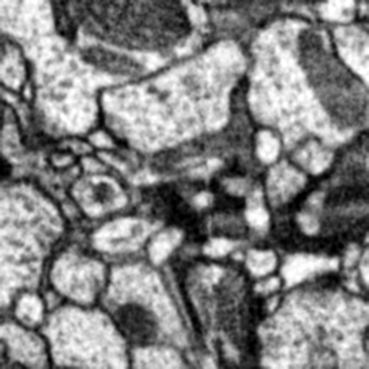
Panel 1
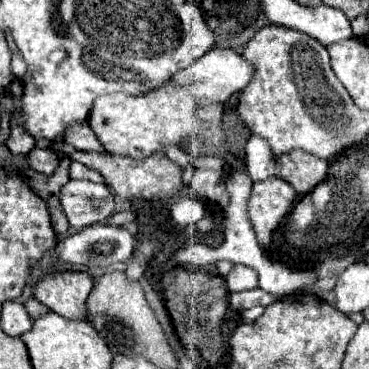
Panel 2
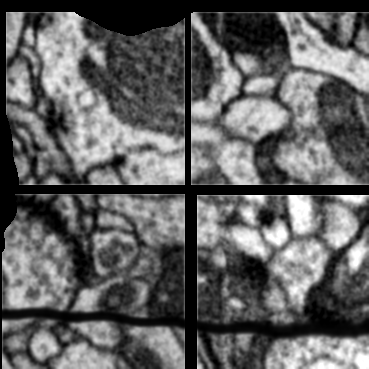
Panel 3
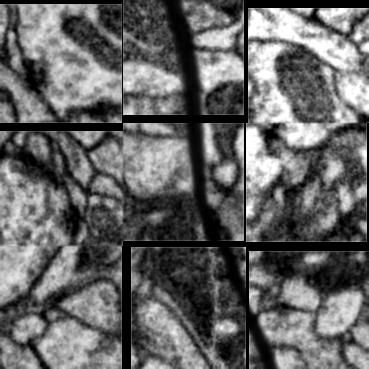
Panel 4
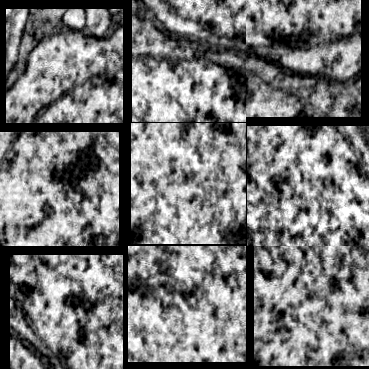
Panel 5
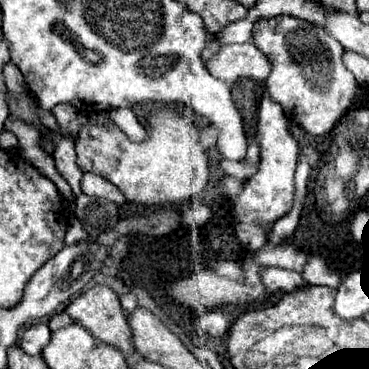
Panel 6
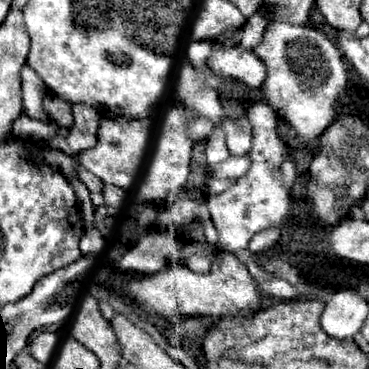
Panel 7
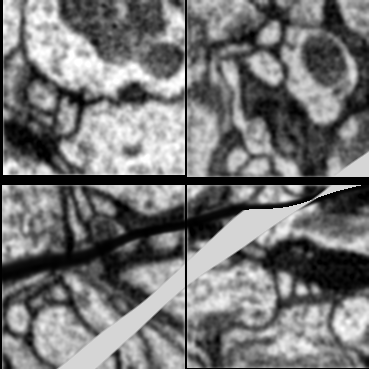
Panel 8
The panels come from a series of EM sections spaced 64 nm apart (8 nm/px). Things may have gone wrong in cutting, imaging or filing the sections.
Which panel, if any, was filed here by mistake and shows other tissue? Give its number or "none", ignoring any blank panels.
5

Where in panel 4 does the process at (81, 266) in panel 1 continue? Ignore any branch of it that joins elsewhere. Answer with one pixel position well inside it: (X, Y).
(99, 304)

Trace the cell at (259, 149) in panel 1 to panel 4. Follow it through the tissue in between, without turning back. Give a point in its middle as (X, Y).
(259, 169)

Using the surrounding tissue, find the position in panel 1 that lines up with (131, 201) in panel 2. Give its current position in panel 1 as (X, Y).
(147, 193)

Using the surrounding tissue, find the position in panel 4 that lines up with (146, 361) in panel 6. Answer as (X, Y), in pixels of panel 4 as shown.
(158, 360)

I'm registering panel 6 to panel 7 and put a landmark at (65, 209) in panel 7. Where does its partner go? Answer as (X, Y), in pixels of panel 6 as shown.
(51, 206)

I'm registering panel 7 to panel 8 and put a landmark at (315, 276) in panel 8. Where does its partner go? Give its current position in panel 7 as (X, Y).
(303, 278)

